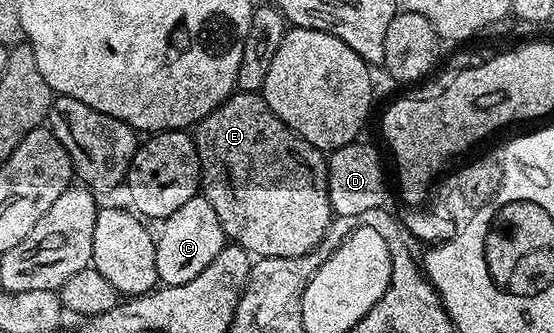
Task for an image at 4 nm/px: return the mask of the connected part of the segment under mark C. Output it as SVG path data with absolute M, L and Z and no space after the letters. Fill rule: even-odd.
M203 196L187 200L187 204L163 219L160 226L161 231L158 229L155 234L155 268L161 286L178 286L187 284L187 280L195 280L195 276L199 276L227 244L223 224L219 224L215 208L211 208Z

